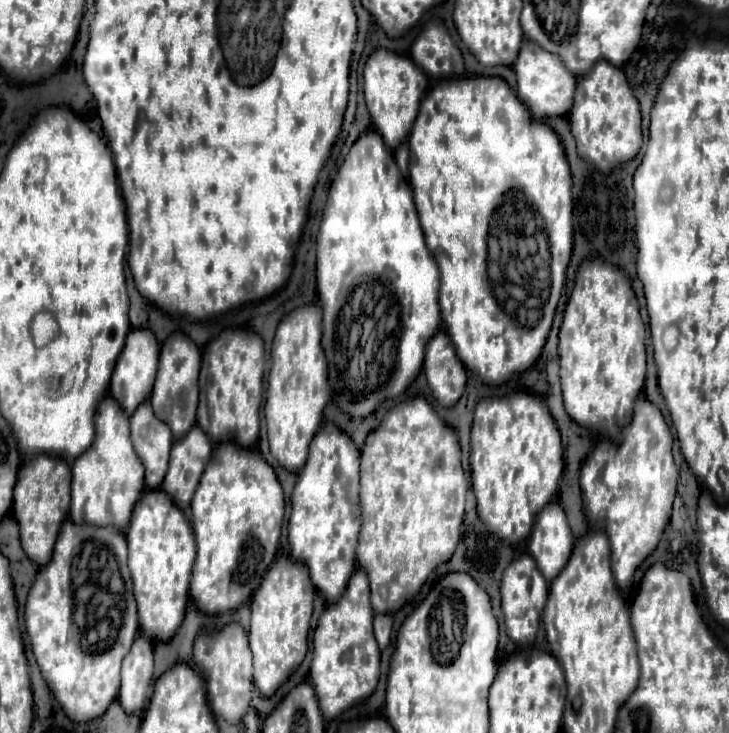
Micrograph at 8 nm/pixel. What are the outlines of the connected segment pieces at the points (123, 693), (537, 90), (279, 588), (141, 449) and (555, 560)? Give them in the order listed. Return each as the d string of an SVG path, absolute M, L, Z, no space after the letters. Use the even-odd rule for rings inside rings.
M143 634L137 636L137 640L131 646L131 652L123 660L123 672L121 672L121 690L119 690L119 704L127 714L137 714L145 708L149 682L153 676L153 644Z
M523 40L521 52L517 62L513 64L513 70L517 74L517 96L527 106L533 120L551 118L551 116L567 116L573 104L575 96L575 76L567 72L561 58L539 48L539 44L531 40Z
M277 558L263 584L251 600L251 630L249 646L253 652L255 688L263 698L271 698L279 686L301 666L307 654L307 636L313 614L315 588L307 568L291 558Z
M143 402L131 416L131 442L145 466L145 486L157 490L167 472L173 436L171 428L155 418L149 402Z
M551 502L537 516L529 538L529 554L547 582L555 580L555 576L565 568L573 548L575 538L567 524L567 516L559 502Z

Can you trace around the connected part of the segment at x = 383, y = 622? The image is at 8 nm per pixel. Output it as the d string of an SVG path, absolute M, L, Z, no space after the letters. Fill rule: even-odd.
M383 614L375 616L375 638L381 650L391 644L391 618L389 616L383 616Z

